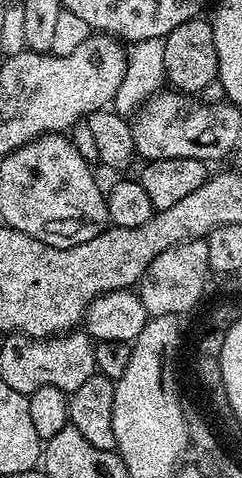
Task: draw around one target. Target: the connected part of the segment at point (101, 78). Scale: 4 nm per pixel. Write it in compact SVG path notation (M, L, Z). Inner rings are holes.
M96 33L69 55L39 55L28 50L28 59L24 59L28 111L32 111L36 119L52 119L52 123L68 123L75 128L80 115L82 119L93 111L107 108L116 98L122 77L126 77L130 55L127 50L124 52L124 47L121 40ZM32 83L36 83L36 95L32 95Z

